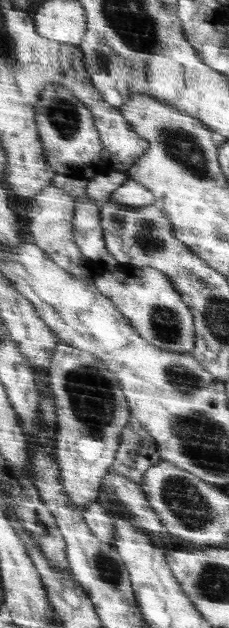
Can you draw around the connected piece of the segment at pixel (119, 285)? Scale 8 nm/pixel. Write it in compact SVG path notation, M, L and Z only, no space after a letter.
M127 267L127 271L129 277L123 268L101 272L94 286L116 303L147 341L167 351L193 353L198 340L196 319L190 305L187 305L182 293L175 288L171 278L160 269L152 267L138 268L137 271Z

